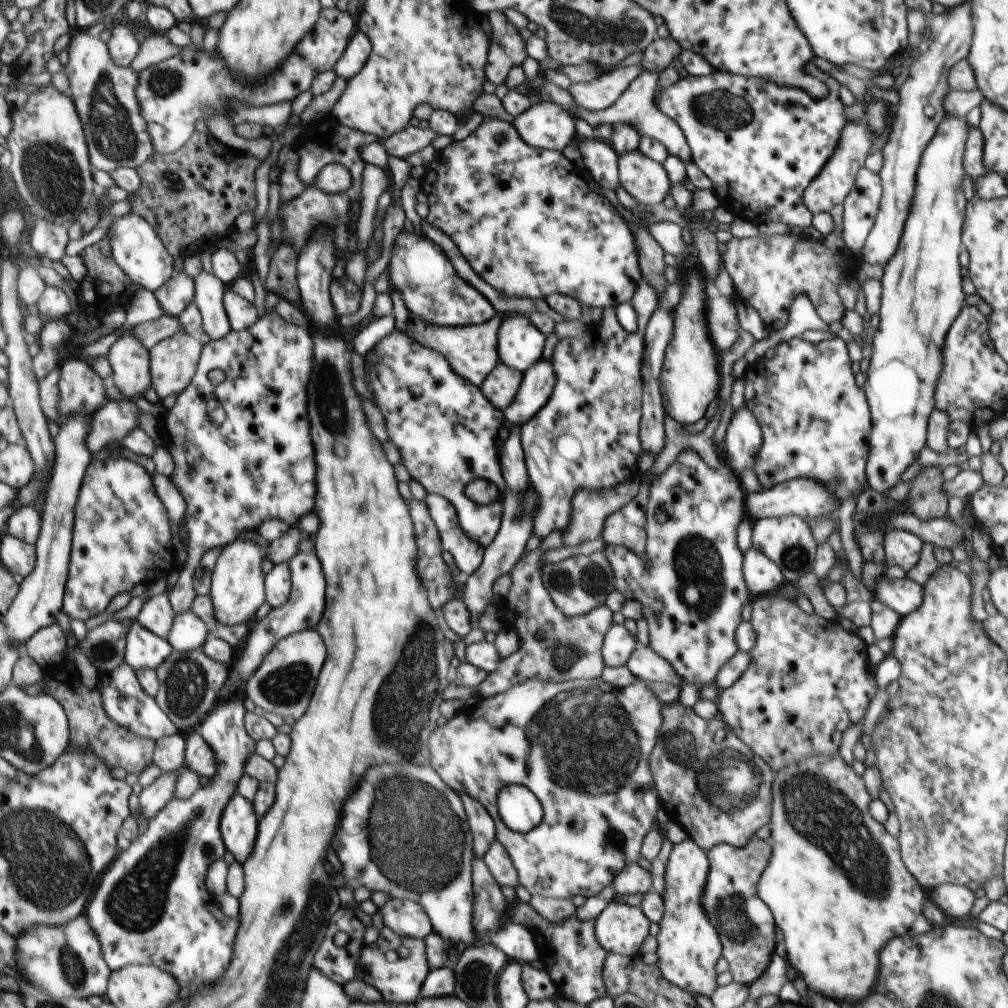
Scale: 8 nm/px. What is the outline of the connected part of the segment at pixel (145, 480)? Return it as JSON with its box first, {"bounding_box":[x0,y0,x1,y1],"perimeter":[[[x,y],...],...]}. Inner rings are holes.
{"bounding_box":[64,458,170,622],"perimeter":[[[128,458],[90,462],[81,488],[64,611],[69,618],[85,622],[102,613],[116,594],[130,592],[138,582],[146,580],[154,556],[162,548],[170,550],[170,528],[166,508],[156,496],[148,472]]]}

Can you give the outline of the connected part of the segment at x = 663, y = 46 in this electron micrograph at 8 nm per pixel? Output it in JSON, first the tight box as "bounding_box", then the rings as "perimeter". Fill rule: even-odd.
{"bounding_box":[640,36,682,72],"perimeter":[[[670,36],[657,38],[643,52],[640,66],[644,72],[657,72],[673,66],[674,59],[682,54],[681,46]]]}

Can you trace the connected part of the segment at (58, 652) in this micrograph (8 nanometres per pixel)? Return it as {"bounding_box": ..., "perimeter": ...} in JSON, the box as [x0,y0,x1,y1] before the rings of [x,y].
{"bounding_box":[24,623,66,668],"perimeter":[[[58,623],[41,628],[24,644],[27,653],[42,668],[61,662],[66,654],[66,638]]]}

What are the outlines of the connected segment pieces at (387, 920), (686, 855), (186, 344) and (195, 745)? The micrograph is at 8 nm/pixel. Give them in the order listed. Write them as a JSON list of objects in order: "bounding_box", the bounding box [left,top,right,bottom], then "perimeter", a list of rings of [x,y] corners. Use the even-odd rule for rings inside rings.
[{"bounding_box":[381,899,433,939],"perimeter":[[[390,899],[388,904],[381,906],[383,924],[400,936],[423,939],[433,932],[426,911],[410,899]]]},{"bounding_box":[657,838,722,998],"perimeter":[[[687,838],[678,844],[673,844],[664,882],[666,890],[662,894],[664,900],[664,916],[659,922],[657,966],[662,976],[683,991],[694,996],[711,998],[716,992],[718,974],[716,962],[722,957],[722,944],[716,928],[710,924],[704,908],[702,894],[709,875],[710,863],[707,851],[702,850],[692,838]]]},{"bounding_box":[149,332,202,399],"perimeter":[[[177,332],[149,350],[152,388],[161,399],[180,396],[193,382],[202,344],[189,333]]]},{"bounding_box":[185,732,218,779],"perimeter":[[[194,732],[185,741],[185,765],[186,768],[196,772],[199,777],[206,776],[211,779],[216,776],[218,763],[214,751],[201,734]]]}]

